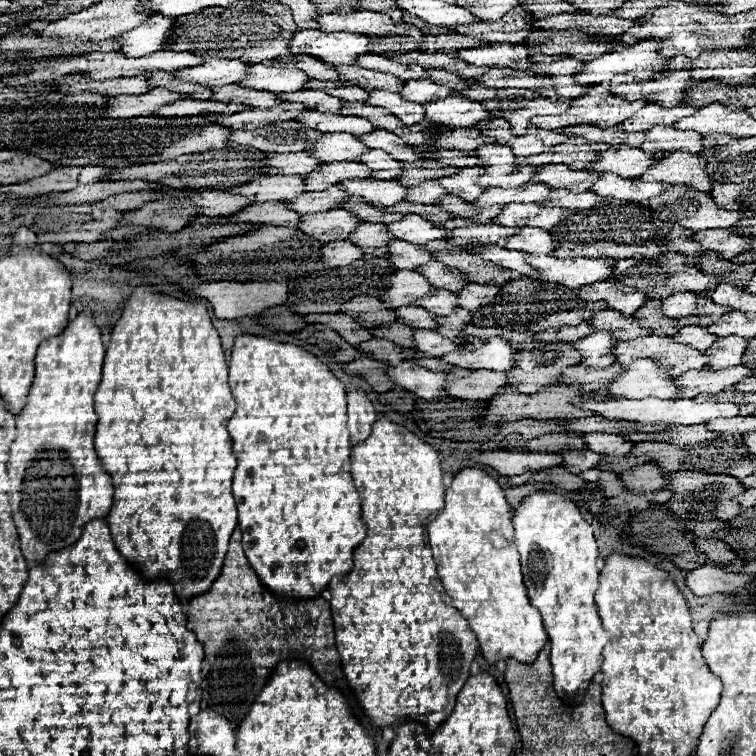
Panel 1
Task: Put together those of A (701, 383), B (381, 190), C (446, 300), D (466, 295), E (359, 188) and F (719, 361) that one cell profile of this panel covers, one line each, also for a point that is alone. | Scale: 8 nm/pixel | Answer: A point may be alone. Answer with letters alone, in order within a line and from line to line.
A
B E
C
D
F

